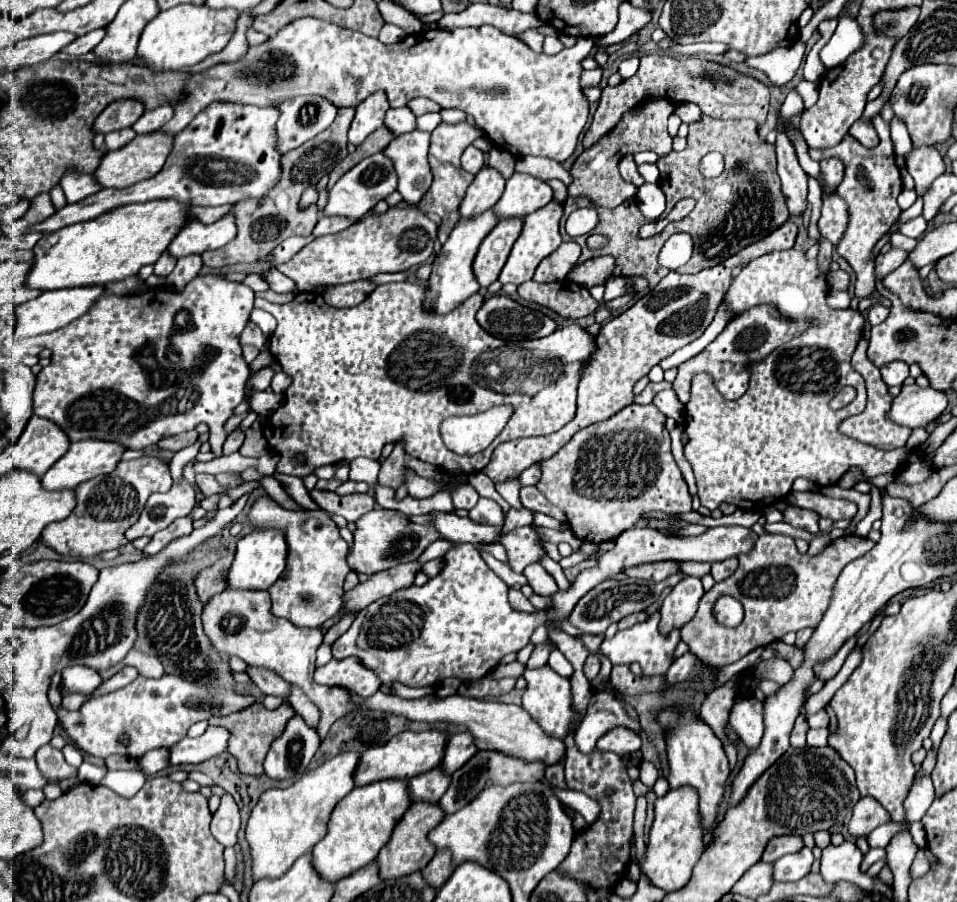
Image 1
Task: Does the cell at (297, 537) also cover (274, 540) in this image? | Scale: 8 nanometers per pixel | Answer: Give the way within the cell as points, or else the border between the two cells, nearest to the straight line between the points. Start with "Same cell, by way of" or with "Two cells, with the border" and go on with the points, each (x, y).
Two cells, with the border (255, 529), (281, 528), (285, 531), (285, 535), (287, 538), (286, 542), (288, 543), (289, 550), (287, 557), (287, 566), (282, 577), (276, 580)

